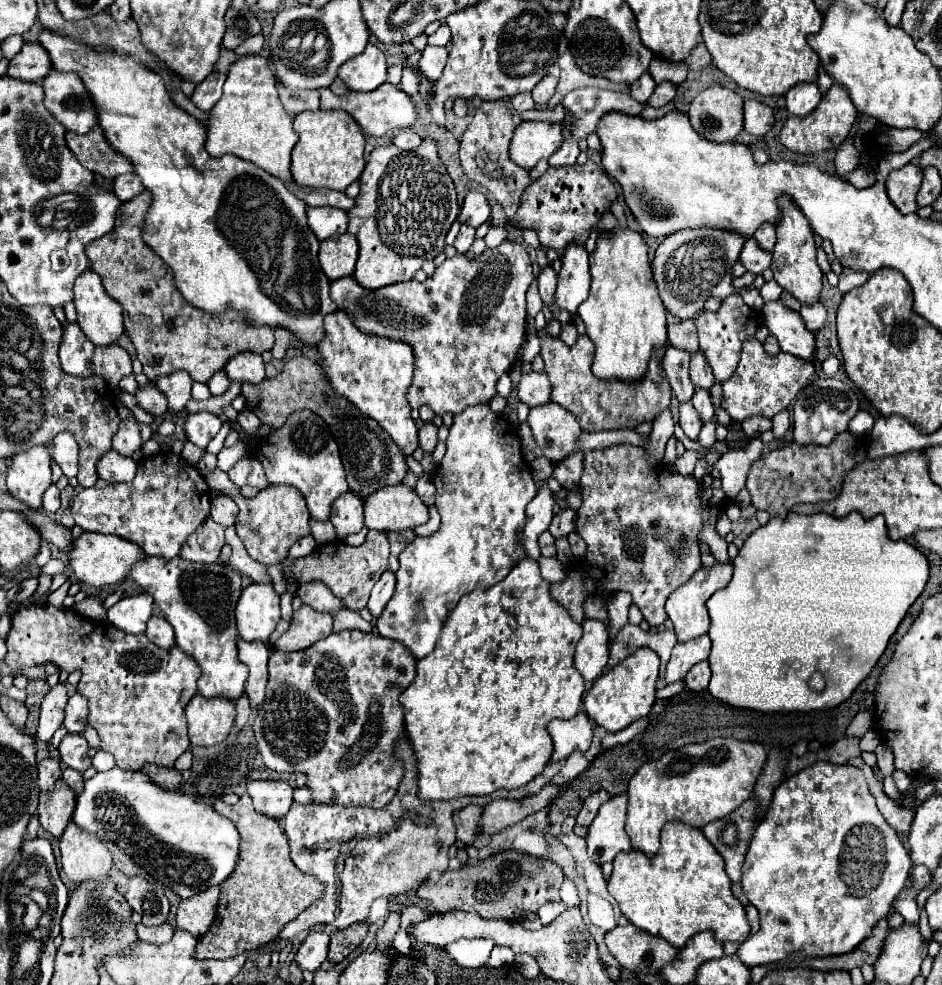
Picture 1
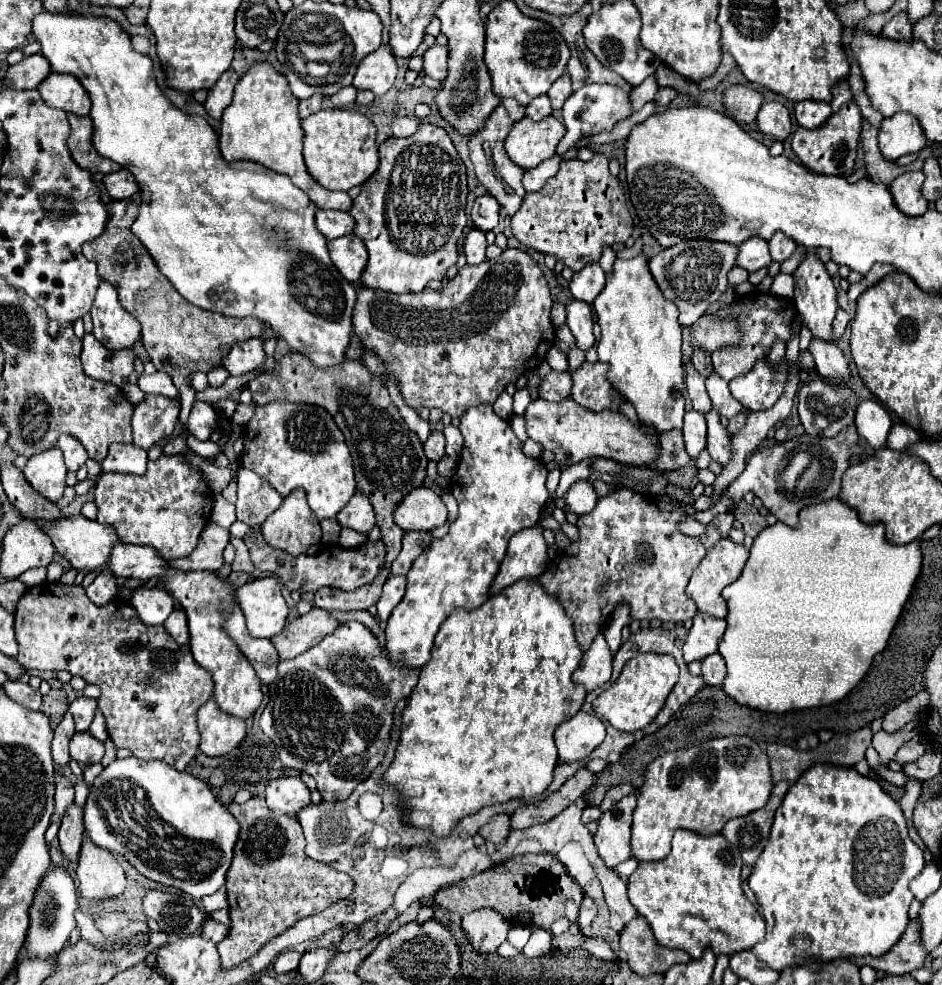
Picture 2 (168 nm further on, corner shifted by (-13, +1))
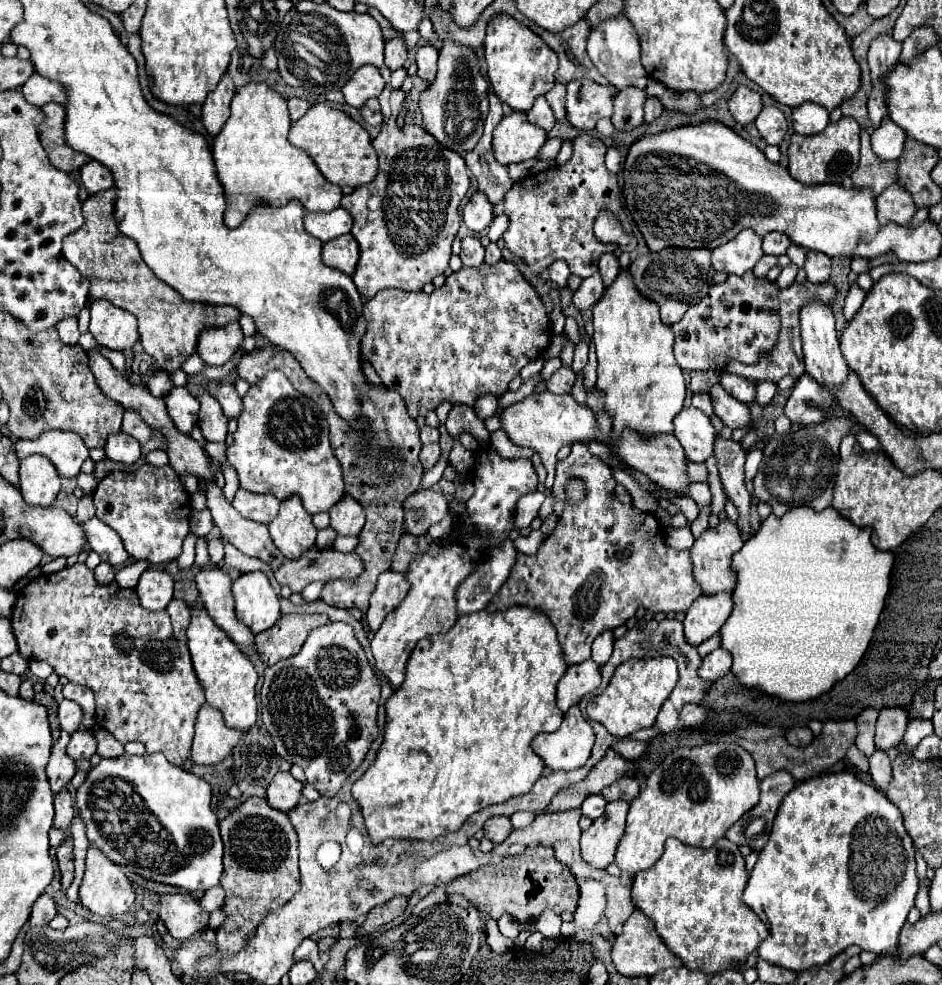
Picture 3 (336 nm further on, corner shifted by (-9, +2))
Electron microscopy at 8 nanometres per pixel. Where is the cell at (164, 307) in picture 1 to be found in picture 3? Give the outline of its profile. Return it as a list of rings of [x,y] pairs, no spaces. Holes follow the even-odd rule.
[[[105,190],[91,194],[83,202],[85,224],[77,232],[63,240],[63,256],[79,268],[91,282],[91,300],[105,298],[111,304],[131,312],[139,322],[139,338],[143,350],[167,372],[175,372],[181,364],[197,352],[199,336],[205,328],[219,328],[229,322],[237,322],[241,312],[233,306],[213,306],[201,302],[189,302],[179,292],[173,292],[163,280],[157,280],[145,262],[141,260],[135,240],[129,240],[117,228],[113,208],[117,190]]]

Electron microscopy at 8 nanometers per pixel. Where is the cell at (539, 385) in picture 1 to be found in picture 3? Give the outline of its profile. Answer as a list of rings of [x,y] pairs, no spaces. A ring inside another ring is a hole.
[[[563,366],[545,384],[547,384],[547,390],[553,394],[569,394],[573,388],[573,382],[575,382],[575,372]]]

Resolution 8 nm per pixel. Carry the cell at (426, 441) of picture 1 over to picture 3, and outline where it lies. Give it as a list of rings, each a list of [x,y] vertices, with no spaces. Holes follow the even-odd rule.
[[[437,442],[425,444],[425,446],[421,448],[421,464],[423,464],[423,468],[425,468],[425,470],[431,470],[431,468],[435,466],[439,454],[441,454],[441,448],[439,448]]]

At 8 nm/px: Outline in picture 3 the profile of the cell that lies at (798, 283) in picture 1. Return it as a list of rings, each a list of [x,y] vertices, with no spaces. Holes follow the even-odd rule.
[[[811,298],[801,308],[799,320],[801,320],[799,324],[801,324],[801,340],[803,340],[803,354],[805,354],[807,374],[833,392],[833,388],[839,386],[845,380],[847,372],[849,372],[849,366],[847,366],[847,362],[845,362],[845,358],[843,358],[843,354],[839,350],[839,340],[835,336],[833,310],[831,310],[829,304],[823,304],[817,298],[815,300]]]

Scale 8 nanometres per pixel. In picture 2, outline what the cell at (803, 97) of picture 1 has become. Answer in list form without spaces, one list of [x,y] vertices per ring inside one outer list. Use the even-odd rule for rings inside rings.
[[[809,99],[795,103],[795,119],[805,129],[817,129],[819,125],[823,125],[829,119],[829,115],[831,115],[829,103],[809,101]]]

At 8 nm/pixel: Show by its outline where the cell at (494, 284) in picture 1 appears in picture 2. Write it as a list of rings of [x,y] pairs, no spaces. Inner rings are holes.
[[[505,249],[497,259],[479,265],[465,265],[445,289],[423,289],[421,293],[387,293],[357,287],[353,311],[353,331],[361,345],[381,357],[389,377],[397,379],[405,405],[441,409],[451,417],[461,417],[471,405],[493,403],[519,375],[537,369],[555,343],[551,323],[553,299],[539,265],[519,249]]]

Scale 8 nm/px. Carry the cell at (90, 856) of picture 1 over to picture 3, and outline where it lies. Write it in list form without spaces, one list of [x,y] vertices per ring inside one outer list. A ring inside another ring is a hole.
[[[89,848],[87,860],[85,860],[85,876],[83,876],[83,882],[81,882],[81,888],[79,888],[79,900],[93,914],[115,918],[115,916],[129,912],[129,908],[135,902],[135,894],[131,890],[131,882],[121,872],[121,868],[117,864],[113,864],[101,850]]]

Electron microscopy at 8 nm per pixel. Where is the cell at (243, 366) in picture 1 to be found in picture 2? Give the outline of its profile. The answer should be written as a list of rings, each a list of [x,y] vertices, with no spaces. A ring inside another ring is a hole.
[[[251,337],[249,341],[243,341],[241,345],[233,345],[229,353],[225,355],[223,367],[231,375],[245,375],[249,371],[255,371],[263,365],[265,361],[265,351],[261,345],[261,339]]]

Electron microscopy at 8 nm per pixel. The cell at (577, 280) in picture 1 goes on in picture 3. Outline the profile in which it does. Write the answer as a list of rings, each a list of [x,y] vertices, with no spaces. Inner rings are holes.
[[[595,272],[593,276],[589,278],[583,278],[581,286],[575,290],[573,294],[573,304],[579,308],[579,310],[589,310],[593,308],[593,304],[601,298],[605,286],[601,282],[601,274]]]

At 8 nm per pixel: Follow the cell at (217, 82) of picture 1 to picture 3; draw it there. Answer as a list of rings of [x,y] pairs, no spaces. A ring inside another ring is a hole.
[[[223,74],[223,78],[215,86],[215,90],[209,92],[209,96],[201,108],[201,118],[203,118],[203,124],[209,134],[215,136],[221,130],[221,126],[225,124],[225,120],[229,116],[229,102],[231,102],[233,94],[235,94],[235,88],[233,88],[231,76]]]

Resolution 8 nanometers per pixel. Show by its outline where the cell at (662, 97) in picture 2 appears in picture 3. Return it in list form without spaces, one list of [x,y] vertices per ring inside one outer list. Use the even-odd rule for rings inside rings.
[[[647,98],[645,100],[645,122],[647,124],[651,120],[655,120],[661,112],[663,112],[663,106],[661,106],[661,100],[659,98]]]

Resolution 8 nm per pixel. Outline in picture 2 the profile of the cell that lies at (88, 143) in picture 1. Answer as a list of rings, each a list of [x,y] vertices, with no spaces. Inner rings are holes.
[[[67,113],[67,117],[69,117],[69,125],[71,125],[71,133],[69,133],[69,141],[67,141],[69,153],[81,169],[87,169],[91,173],[113,173],[113,171],[121,169],[111,159],[105,159],[95,153],[95,149],[91,145],[93,125],[91,125],[89,117],[77,117],[75,113]]]

